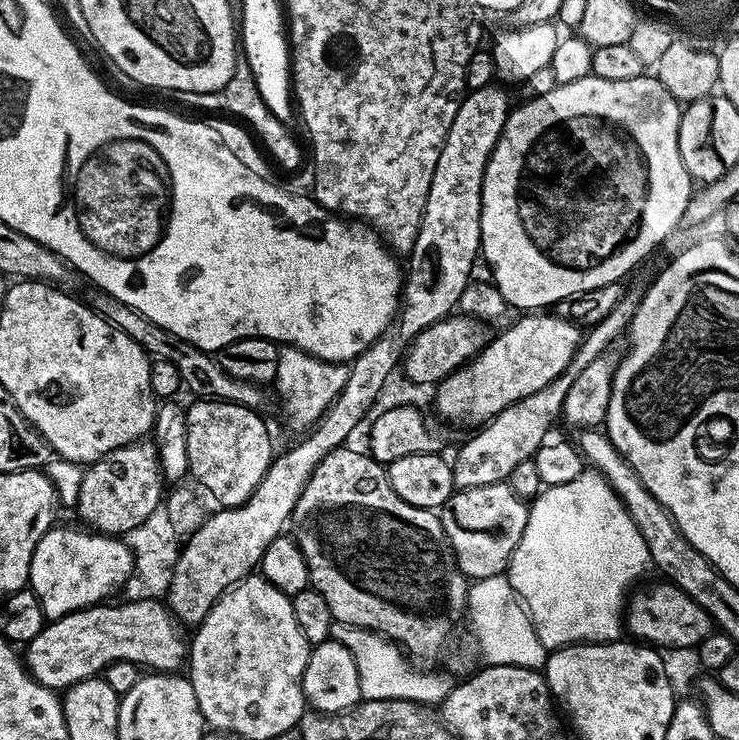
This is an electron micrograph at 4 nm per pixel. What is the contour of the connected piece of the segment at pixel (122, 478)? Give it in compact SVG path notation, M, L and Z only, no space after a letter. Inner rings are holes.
M148 438L135 440L133 444L122 446L83 469L79 477L79 485L76 487L78 500L74 512L75 515L80 515L81 525L110 536L120 536L141 525L153 513L154 508L165 499L166 489L164 488L166 488L166 481L160 468L156 445Z

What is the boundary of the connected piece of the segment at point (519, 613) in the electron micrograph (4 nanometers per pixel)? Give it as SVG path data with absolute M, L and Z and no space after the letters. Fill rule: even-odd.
M507 575L481 580L473 580L468 585L467 623L472 623L472 632L476 635L476 644L484 655L485 665L522 666L523 668L543 669L548 659L549 649L542 646L534 630L528 610L520 601L520 595L508 581Z

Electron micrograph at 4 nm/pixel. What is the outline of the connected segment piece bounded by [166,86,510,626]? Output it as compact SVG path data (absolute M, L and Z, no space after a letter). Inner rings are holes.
M489 86L482 89L469 91L463 97L458 106L458 114L454 114L454 122L450 122L450 130L446 134L446 142L442 146L442 154L438 158L438 166L434 166L434 178L430 178L430 194L424 207L424 213L420 219L420 232L416 236L416 241L412 251L406 260L406 275L402 280L402 295L398 305L396 319L392 321L382 335L377 338L362 354L358 354L356 359L351 361L346 386L338 394L338 398L332 405L324 411L324 417L313 424L305 440L297 442L293 448L288 448L284 453L277 455L272 464L268 467L268 472L258 482L254 494L245 504L240 504L236 508L221 507L220 512L216 512L205 518L199 528L192 535L183 541L180 557L173 568L173 577L170 578L166 603L172 609L172 615L184 626L195 626L201 624L210 614L214 602L227 588L231 588L240 580L253 575L259 569L262 554L266 554L266 546L274 542L274 538L285 531L284 523L293 519L296 503L306 486L310 482L310 474L330 454L335 448L343 448L349 443L352 431L365 423L366 417L377 407L376 399L380 396L380 391L384 388L384 383L392 376L392 371L397 371L402 357L411 344L412 339L426 326L438 322L444 316L453 315L457 311L462 290L473 279L472 267L481 255L480 251L480 219L482 218L482 186L484 185L484 171L492 157L494 146L502 134L502 130L508 121L510 103L508 96L503 92L503 87Z

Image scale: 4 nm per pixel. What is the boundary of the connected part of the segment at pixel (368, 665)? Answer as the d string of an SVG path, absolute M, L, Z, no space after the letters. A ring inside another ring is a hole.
M335 622L331 639L337 640L339 644L346 646L346 650L350 650L350 658L354 658L354 666L358 669L358 686L363 699L409 700L439 706L452 693L453 673L447 670L425 670L417 666L400 645L392 643L387 636L382 636L379 632L350 626L346 622Z

